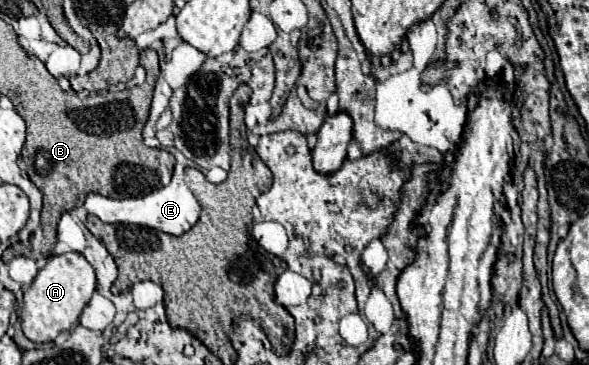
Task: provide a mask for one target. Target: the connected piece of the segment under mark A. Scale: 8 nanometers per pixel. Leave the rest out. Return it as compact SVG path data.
M64 253L48 259L38 271L30 289L24 293L22 305L22 331L34 343L50 343L58 333L72 329L78 323L82 309L88 305L96 289L96 275L92 265L80 253Z

